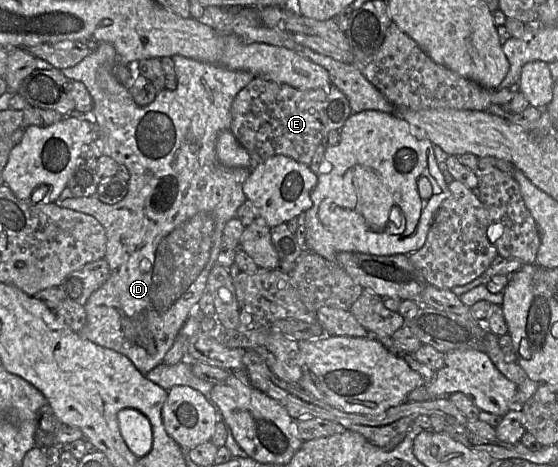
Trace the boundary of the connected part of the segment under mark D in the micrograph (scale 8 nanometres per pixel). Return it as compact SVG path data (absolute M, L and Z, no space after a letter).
M98 43L97 48L78 64L73 67L61 69L62 74L71 81L83 83L93 100L93 109L91 112L82 113L73 110L62 118L70 116L78 120L96 123L100 128L100 136L93 142L97 147L97 150L101 155L108 156L118 164L124 165L128 169L129 180L127 181L127 194L121 201L115 204L103 203L95 195L90 197L71 197L62 201L57 200L55 203L63 208L91 215L102 225L106 233L106 253L104 259L109 265L110 275L106 282L90 296L85 304L84 308L87 313L87 321L82 330L77 334L96 345L111 349L126 356L141 374L166 391L178 385L189 386L200 391L215 407L217 412L217 421L219 422L223 421L222 415L218 411L218 407L211 400L211 390L214 384L201 380L193 374L191 360L184 360L175 365L166 365L163 363L163 359L168 350L171 348L182 325L188 318L191 311L194 311L194 309L197 308L198 301L200 300L202 294L206 291L209 273L212 267L216 264L219 251L222 247L222 234L225 224L236 217L237 209L247 199L243 192L243 183L249 177L252 168L232 168L222 165L217 159L215 146L218 135L222 131L230 130L231 106L236 95L250 83L254 76L246 71L229 70L218 65L203 63L180 55L175 55L171 57L171 59L175 69L175 78L177 81L176 89L164 89L157 92L155 99L149 105L144 107L140 107L134 102L129 90L113 75L113 68L117 64L121 63L113 45L110 43Z

